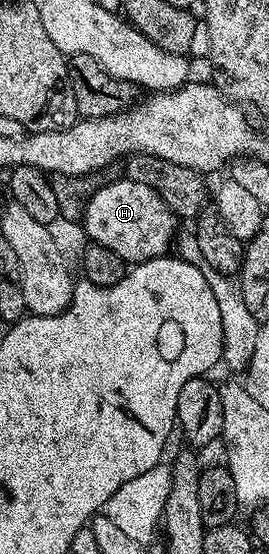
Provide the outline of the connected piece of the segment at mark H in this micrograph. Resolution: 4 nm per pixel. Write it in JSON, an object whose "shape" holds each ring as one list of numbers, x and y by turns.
{"shape":[[120,178,114,183,106,182,98,187,89,198,83,220,85,231,89,234,88,242,111,249,111,253,115,253,129,265,168,256,178,234,177,216,165,204,163,197,159,197,159,193,151,189,151,185,139,185,139,181]]}

